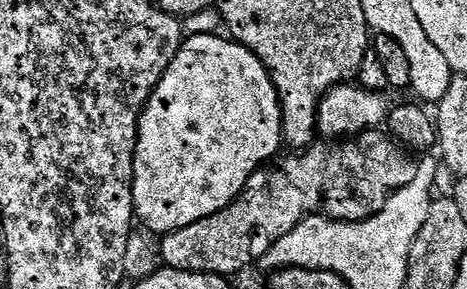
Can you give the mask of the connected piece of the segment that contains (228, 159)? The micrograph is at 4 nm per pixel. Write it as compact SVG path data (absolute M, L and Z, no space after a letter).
M198 33L195 37L187 36L183 40L178 54L164 71L160 83L154 89L154 94L146 102L145 109L141 110L138 119L138 146L134 149L134 212L139 222L143 221L145 228L154 235L174 233L177 229L188 227L200 219L213 213L219 213L224 207L233 203L242 190L251 184L250 176L261 167L265 161L270 161L278 153L278 148L283 148L282 136L282 108L278 102L278 92L270 78L270 72L262 66L261 59L233 39L225 36L213 37L210 33Z

